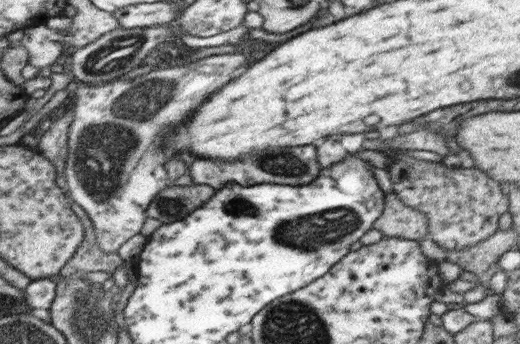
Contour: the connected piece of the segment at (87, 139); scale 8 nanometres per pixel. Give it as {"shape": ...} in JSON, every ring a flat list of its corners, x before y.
{"shape":[[213,55,183,67,157,69,133,81,117,80,99,85,77,81,79,88,74,91,74,116,68,133,68,156,64,175,72,201,88,213,98,246,105,253,116,253,128,239,139,234,147,218,146,209,149,204,169,185,168,173,165,171,167,157,161,151,165,139,161,137,165,137,169,129,185,121,187,115,191,115,193,109,197,109,215,89,241,75,245,71,245,61,245,55]]}

